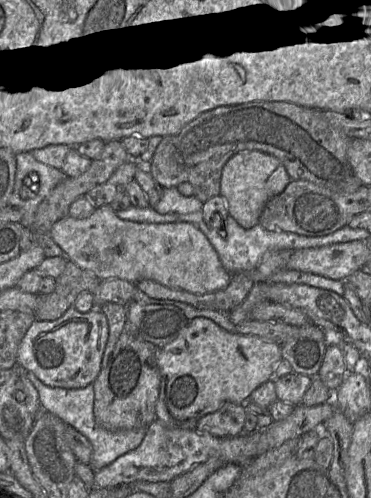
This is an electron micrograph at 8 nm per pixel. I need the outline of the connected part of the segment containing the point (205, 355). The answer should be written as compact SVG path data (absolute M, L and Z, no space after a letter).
M208 318L191 319L175 340L157 349L155 361L162 382L156 419L170 428L196 429L201 417L225 403L245 404L256 388L273 379L281 360L281 346L274 342L228 332Z

